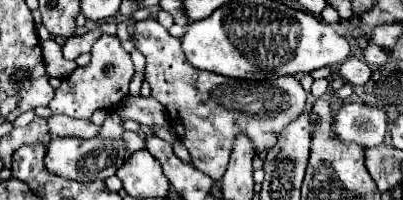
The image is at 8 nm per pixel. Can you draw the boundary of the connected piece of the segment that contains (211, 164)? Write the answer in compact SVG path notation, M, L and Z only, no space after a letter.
M155 18L135 22L129 38L147 58L145 80L151 84L151 96L165 106L169 126L187 146L191 164L213 180L221 180L225 174L231 148L239 132L245 132L253 140L257 154L261 154L271 148L281 130L305 110L305 90L293 76L271 80L233 80L193 68L185 60L181 40L173 38Z

